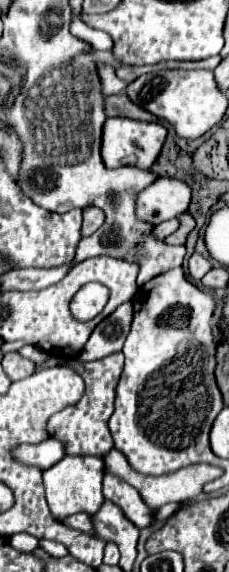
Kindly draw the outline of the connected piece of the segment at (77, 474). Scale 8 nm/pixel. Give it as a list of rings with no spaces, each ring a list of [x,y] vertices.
[[[66,455],[62,461],[46,469],[44,471],[45,497],[54,519],[64,519],[80,511],[94,515],[100,503],[104,501],[102,479],[104,479],[104,461],[100,457],[90,457],[90,455],[76,455],[76,457]]]

